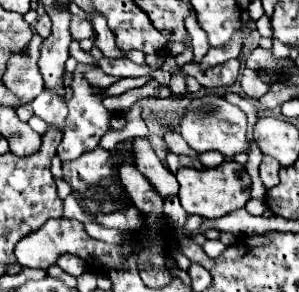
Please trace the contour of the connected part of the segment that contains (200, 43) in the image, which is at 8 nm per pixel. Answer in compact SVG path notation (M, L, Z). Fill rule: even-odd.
M188 17L186 19L186 29L192 37L192 51L194 51L194 59L192 63L200 63L202 57L210 51L210 43L208 43L208 37L204 35L204 29L196 23L196 17Z

